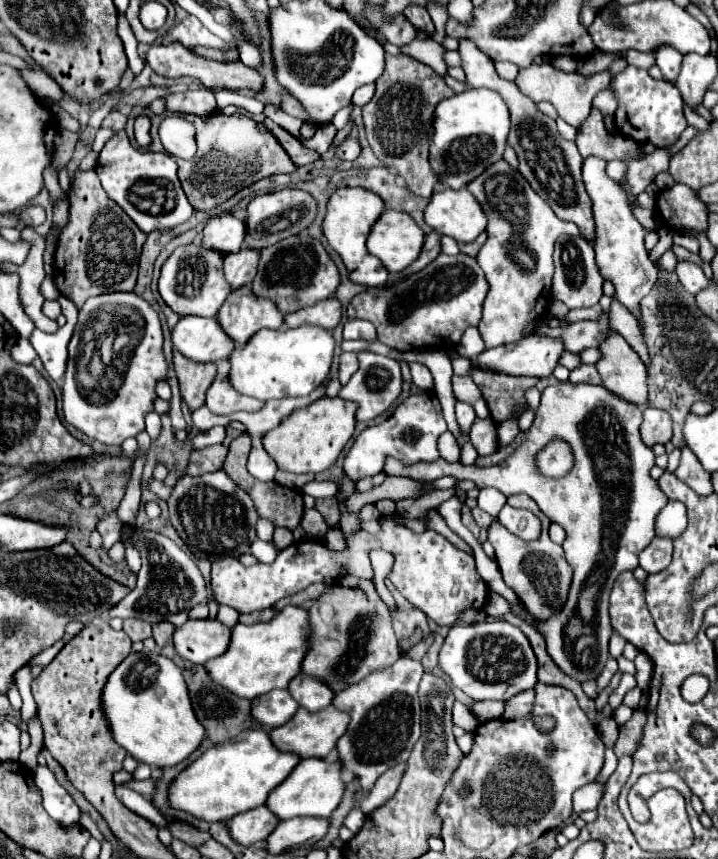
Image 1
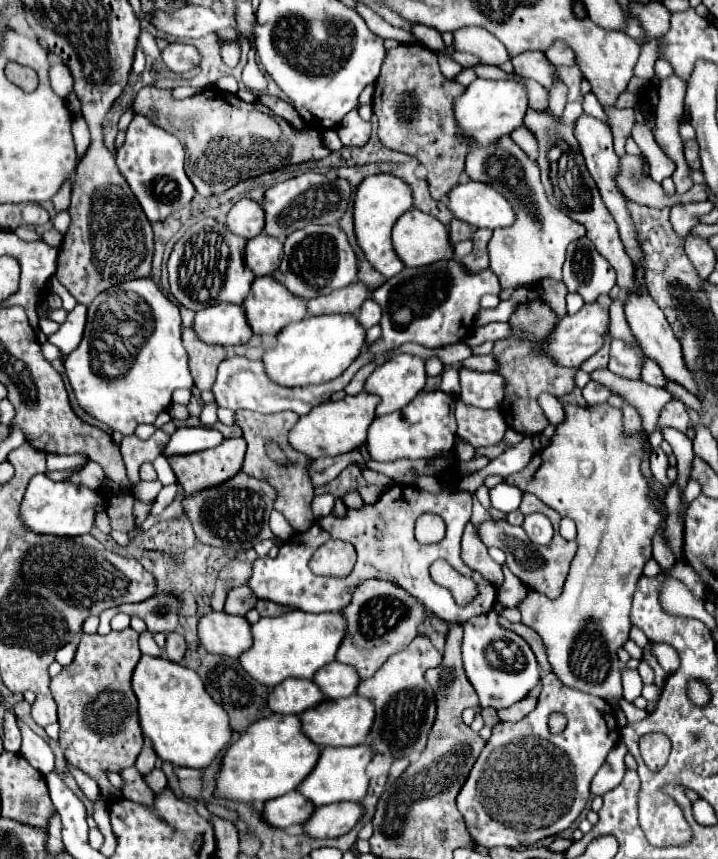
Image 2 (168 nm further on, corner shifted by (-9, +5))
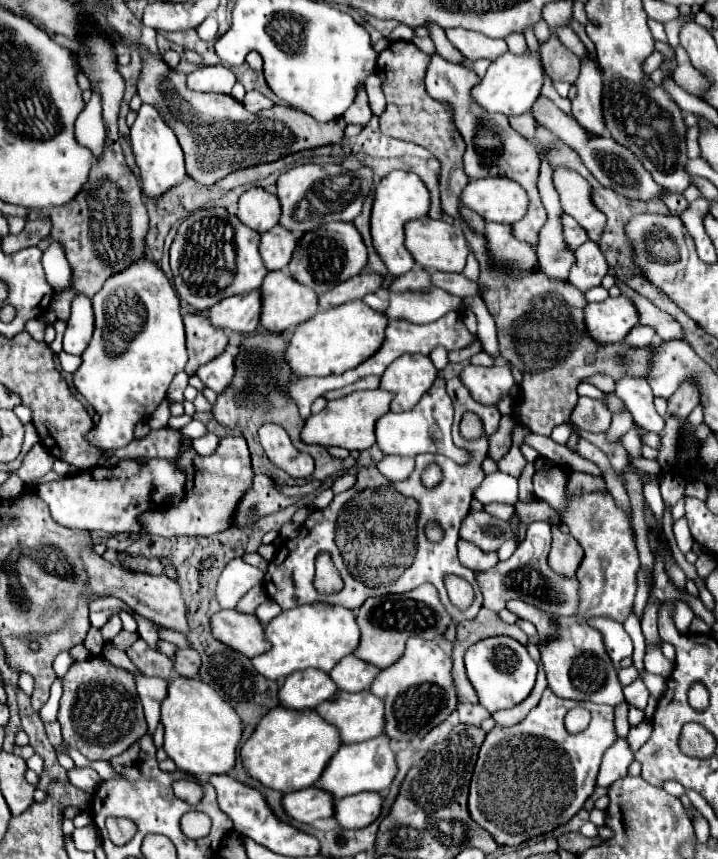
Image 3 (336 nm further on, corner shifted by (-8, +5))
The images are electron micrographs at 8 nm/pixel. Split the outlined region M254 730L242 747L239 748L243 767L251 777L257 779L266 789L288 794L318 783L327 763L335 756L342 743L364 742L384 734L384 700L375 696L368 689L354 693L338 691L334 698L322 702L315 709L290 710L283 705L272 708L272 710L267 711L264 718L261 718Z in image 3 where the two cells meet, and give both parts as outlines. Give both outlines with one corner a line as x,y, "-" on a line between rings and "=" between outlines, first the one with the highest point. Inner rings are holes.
370,690
362,692
338,691
338,694
314,709
323,720
333,724
339,730
342,743
352,744
377,738
385,731
384,700
375,696
=
279,705
268,710
254,730
239,748
242,765
266,789
284,794
318,783
327,763
342,745
337,727
323,720
314,709
290,710

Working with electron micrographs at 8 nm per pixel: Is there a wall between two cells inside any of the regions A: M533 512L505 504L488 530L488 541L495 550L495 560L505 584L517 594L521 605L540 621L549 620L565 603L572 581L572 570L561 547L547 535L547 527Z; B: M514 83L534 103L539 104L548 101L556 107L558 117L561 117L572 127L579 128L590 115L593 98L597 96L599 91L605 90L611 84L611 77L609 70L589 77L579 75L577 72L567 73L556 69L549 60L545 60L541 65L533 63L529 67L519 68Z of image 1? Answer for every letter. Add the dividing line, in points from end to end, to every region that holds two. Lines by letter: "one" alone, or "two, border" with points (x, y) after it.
A: two, border (498, 519), (501, 524), (523, 540), (534, 540), (541, 531)
B: one

